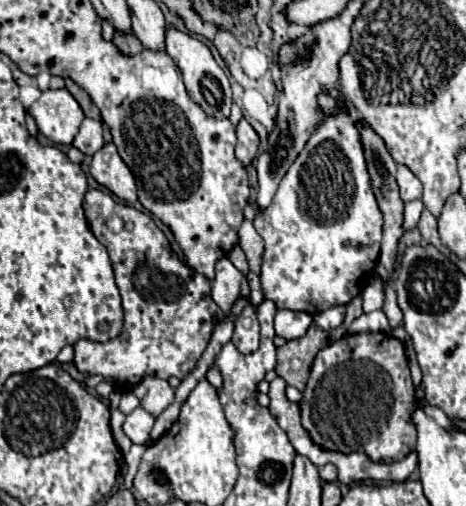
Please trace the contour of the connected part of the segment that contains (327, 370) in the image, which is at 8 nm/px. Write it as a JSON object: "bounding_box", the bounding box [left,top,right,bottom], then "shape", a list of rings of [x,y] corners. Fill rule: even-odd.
{"bounding_box":[300,332,416,462],"shape":[[[362,332],[346,334],[322,348],[312,362],[300,410],[304,430],[324,450],[346,454],[364,448],[372,462],[402,458],[406,450],[416,448],[416,430],[410,422],[414,386],[404,344],[386,332]]]}

